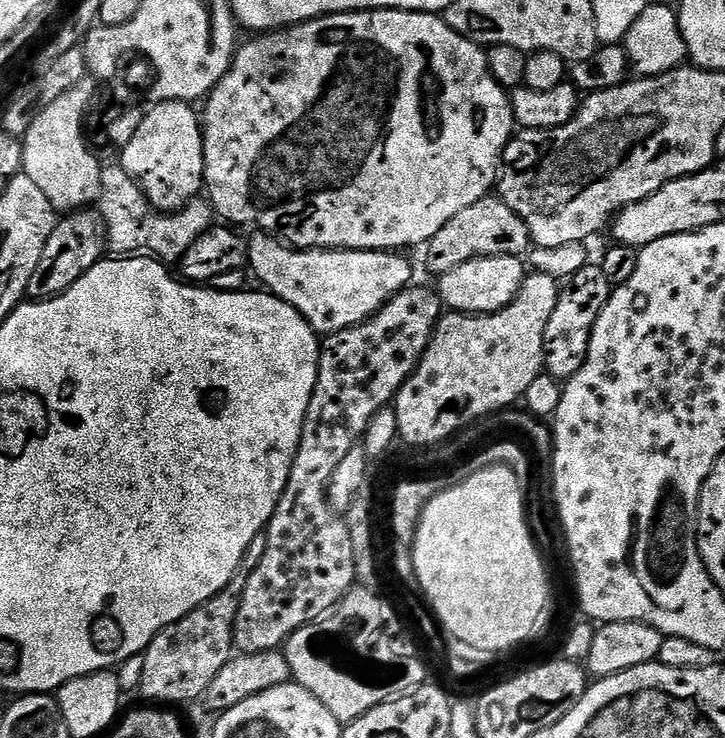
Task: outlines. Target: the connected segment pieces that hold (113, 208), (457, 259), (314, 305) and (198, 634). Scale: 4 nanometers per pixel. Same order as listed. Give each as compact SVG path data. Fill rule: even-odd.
M112 162L109 168L108 165L101 167L99 204L98 215L104 222L107 251L120 258L147 256L168 266L175 265L186 250L194 246L196 239L214 224L211 203L204 198L194 199L176 212L157 212L144 197L144 191L116 162Z
M489 194L474 202L474 206L466 206L466 210L454 214L454 218L450 218L450 222L446 222L446 226L442 226L442 230L428 240L428 268L441 277L455 267L462 266L462 262L491 256L523 257L524 251L532 247L532 235L524 219L510 210L510 206L506 206L499 195Z
M257 231L256 237L251 237L248 240L248 264L252 272L261 280L263 287L267 291L271 292L273 296L279 298L279 300L285 300L288 305L294 310L298 310L298 314L304 316L304 321L310 325L313 332L317 334L331 334L333 332L341 332L347 328L352 328L356 324L361 324L364 320L368 320L372 315L384 305L391 296L397 296L403 288L409 287L413 283L412 280L412 264L407 260L407 255L397 254L392 250L385 250L383 252L346 252L343 250L301 250L293 248L283 242L277 237L269 236L267 232Z
M223 588L214 598L202 602L178 622L166 626L151 640L142 655L142 676L138 687L145 701L159 702L164 706L184 704L207 693L218 670L234 655L234 622L240 609L240 588Z

